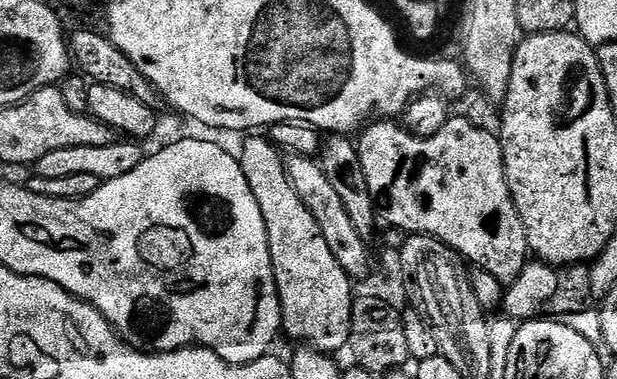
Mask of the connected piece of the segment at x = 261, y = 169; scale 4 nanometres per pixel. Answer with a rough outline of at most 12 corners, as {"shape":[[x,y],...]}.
{"shape":[[281,149],[238,151],[262,210],[282,332],[344,352],[354,281]]}

